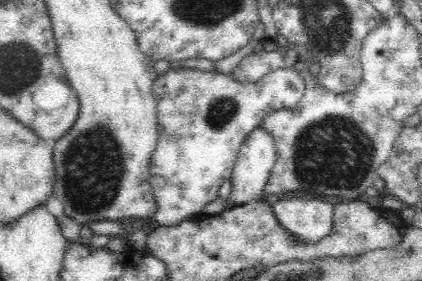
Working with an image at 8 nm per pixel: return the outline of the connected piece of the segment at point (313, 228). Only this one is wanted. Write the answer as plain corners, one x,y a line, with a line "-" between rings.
281,198
272,208
281,227
296,240
314,244
332,232
334,201
331,199

